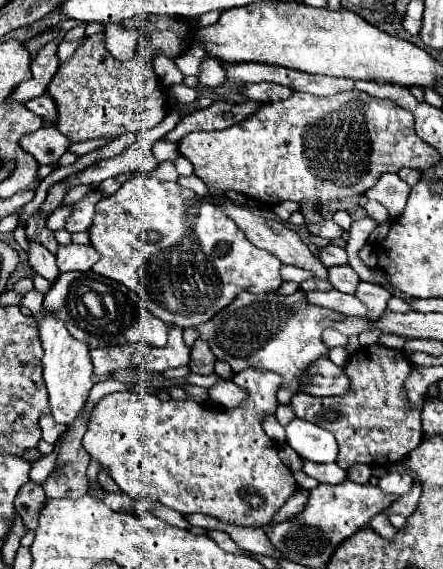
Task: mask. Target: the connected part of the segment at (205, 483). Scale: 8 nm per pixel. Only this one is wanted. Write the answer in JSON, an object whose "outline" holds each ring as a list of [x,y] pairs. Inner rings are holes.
{"outline":[[[248,368],[235,374],[232,381],[248,390],[248,402],[236,410],[202,408],[194,400],[162,402],[148,392],[114,392],[104,396],[92,410],[88,432],[82,438],[86,452],[100,464],[102,470],[118,484],[118,488],[132,498],[152,498],[180,514],[202,512],[236,526],[266,526],[274,514],[284,506],[298,484],[288,466],[278,458],[276,442],[262,430],[262,414],[274,414],[278,408],[276,390],[282,376],[266,370]]]}

